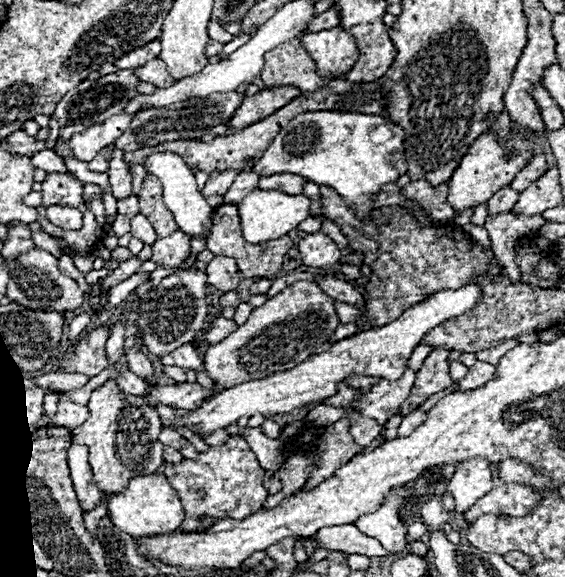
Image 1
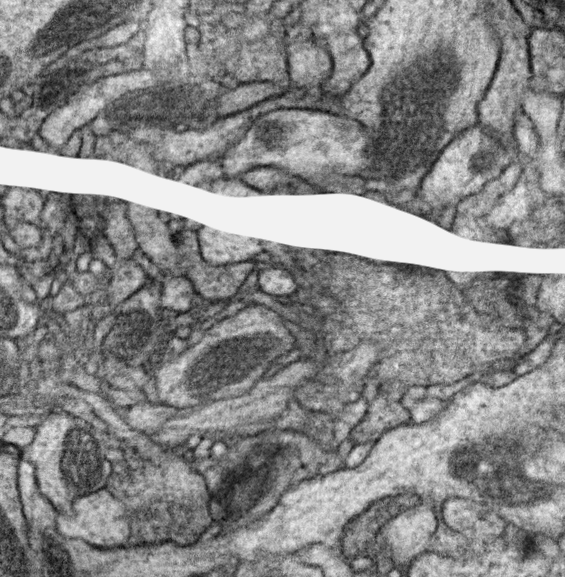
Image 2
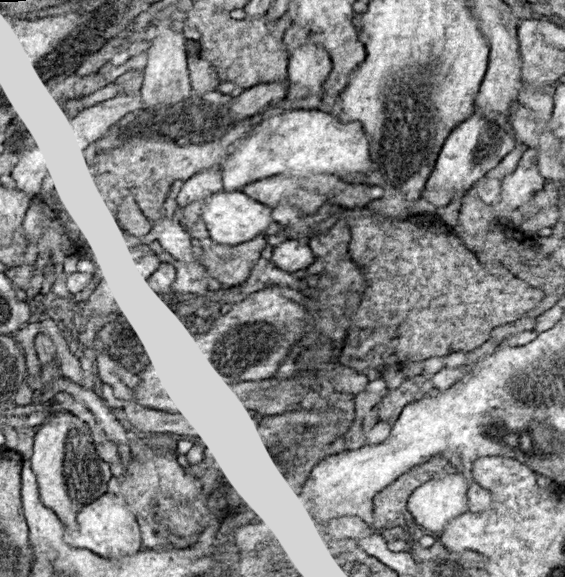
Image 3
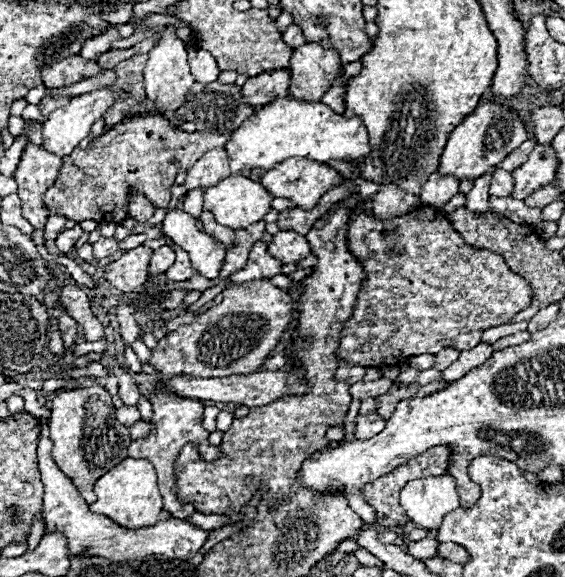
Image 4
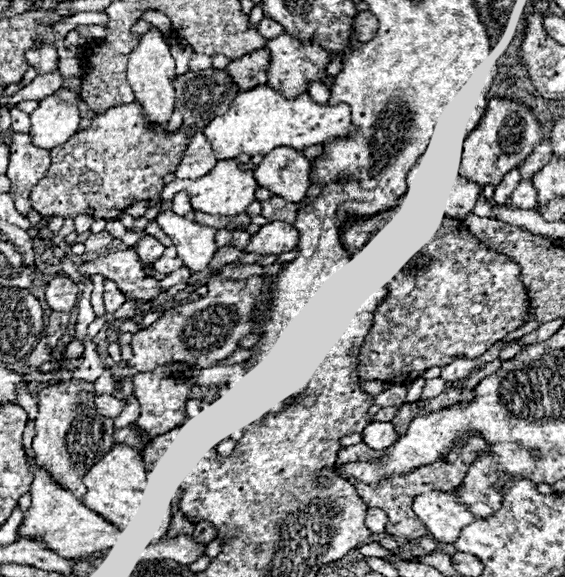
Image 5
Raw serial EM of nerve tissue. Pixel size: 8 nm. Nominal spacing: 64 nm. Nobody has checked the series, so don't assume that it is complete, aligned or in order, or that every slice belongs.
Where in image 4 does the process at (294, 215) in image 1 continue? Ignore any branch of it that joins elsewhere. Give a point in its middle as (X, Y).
(238, 202)

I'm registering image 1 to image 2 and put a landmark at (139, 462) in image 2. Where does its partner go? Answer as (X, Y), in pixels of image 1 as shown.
(191, 442)

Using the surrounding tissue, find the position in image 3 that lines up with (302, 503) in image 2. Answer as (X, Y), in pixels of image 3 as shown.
(332, 477)

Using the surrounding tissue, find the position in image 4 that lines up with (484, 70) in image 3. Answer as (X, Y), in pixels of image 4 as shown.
(495, 64)

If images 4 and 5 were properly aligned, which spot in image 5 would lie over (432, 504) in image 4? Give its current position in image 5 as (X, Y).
(446, 514)

